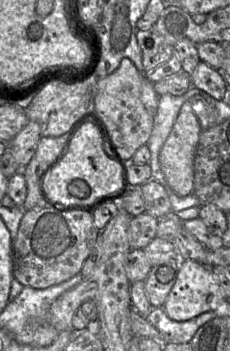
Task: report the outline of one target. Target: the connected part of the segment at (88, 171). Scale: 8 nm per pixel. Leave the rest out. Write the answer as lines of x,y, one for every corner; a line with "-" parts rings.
90,123
84,124
69,139
66,149
47,171
43,189
47,196
56,202
72,206
99,208
106,201
121,196
127,186
127,167
119,158
112,159
106,153
102,131

